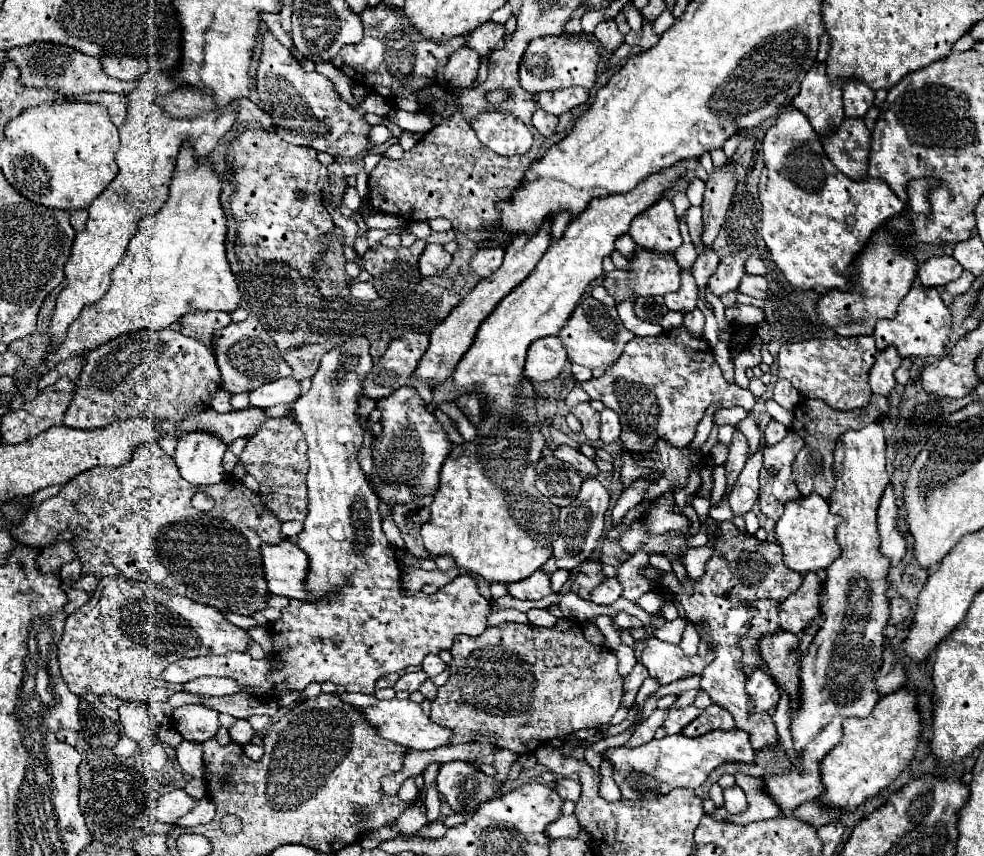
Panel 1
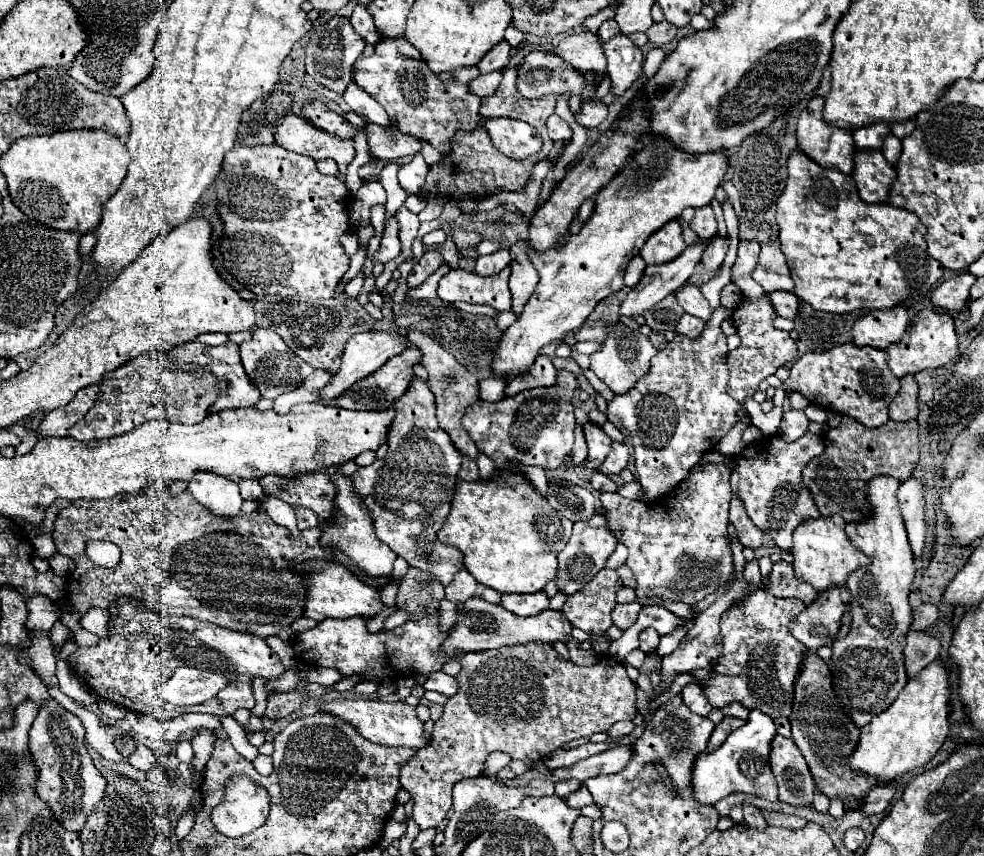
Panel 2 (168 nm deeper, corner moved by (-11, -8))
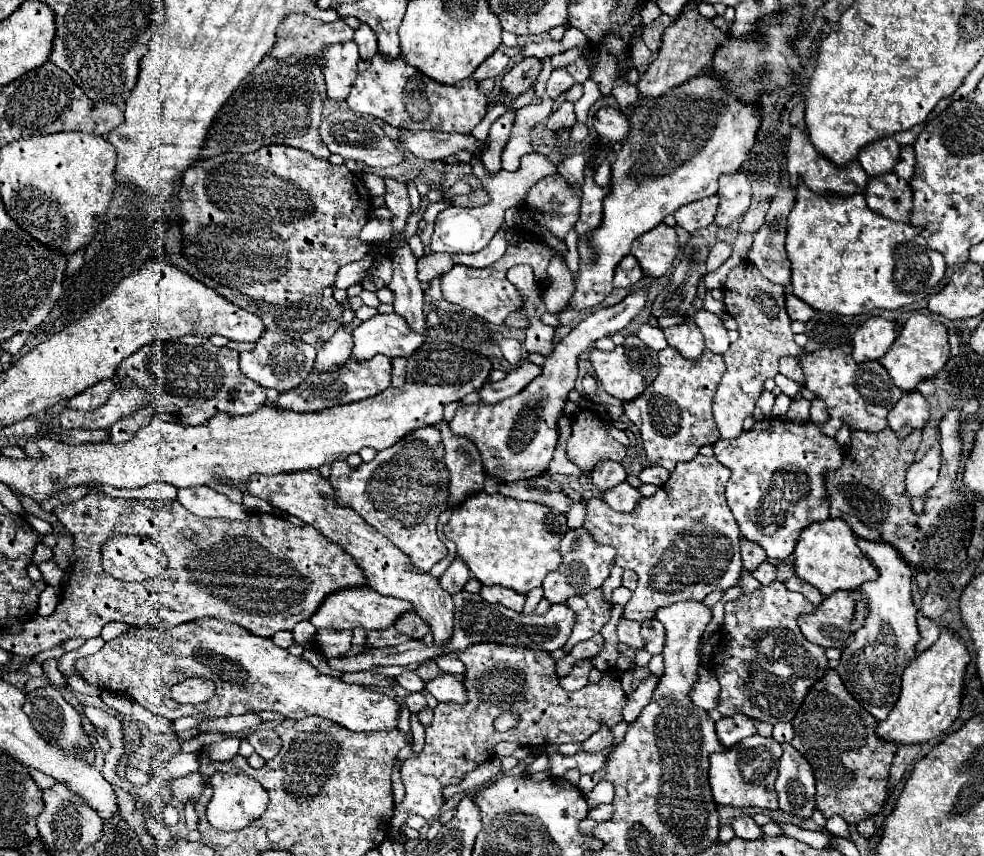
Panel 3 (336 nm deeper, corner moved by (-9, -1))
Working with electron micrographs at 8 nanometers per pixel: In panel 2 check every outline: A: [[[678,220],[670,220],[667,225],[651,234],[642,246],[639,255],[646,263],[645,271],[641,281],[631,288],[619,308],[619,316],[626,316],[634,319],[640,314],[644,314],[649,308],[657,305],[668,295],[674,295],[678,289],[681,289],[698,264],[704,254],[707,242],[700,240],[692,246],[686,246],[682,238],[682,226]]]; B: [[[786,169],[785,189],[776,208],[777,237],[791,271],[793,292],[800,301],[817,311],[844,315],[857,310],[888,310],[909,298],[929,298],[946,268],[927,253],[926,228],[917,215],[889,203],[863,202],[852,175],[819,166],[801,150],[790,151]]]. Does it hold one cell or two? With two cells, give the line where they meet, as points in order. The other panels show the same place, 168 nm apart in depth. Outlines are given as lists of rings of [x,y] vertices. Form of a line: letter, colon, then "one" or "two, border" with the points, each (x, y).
A: two, border (686, 246), (676, 257), (669, 261), (646, 265)
B: one

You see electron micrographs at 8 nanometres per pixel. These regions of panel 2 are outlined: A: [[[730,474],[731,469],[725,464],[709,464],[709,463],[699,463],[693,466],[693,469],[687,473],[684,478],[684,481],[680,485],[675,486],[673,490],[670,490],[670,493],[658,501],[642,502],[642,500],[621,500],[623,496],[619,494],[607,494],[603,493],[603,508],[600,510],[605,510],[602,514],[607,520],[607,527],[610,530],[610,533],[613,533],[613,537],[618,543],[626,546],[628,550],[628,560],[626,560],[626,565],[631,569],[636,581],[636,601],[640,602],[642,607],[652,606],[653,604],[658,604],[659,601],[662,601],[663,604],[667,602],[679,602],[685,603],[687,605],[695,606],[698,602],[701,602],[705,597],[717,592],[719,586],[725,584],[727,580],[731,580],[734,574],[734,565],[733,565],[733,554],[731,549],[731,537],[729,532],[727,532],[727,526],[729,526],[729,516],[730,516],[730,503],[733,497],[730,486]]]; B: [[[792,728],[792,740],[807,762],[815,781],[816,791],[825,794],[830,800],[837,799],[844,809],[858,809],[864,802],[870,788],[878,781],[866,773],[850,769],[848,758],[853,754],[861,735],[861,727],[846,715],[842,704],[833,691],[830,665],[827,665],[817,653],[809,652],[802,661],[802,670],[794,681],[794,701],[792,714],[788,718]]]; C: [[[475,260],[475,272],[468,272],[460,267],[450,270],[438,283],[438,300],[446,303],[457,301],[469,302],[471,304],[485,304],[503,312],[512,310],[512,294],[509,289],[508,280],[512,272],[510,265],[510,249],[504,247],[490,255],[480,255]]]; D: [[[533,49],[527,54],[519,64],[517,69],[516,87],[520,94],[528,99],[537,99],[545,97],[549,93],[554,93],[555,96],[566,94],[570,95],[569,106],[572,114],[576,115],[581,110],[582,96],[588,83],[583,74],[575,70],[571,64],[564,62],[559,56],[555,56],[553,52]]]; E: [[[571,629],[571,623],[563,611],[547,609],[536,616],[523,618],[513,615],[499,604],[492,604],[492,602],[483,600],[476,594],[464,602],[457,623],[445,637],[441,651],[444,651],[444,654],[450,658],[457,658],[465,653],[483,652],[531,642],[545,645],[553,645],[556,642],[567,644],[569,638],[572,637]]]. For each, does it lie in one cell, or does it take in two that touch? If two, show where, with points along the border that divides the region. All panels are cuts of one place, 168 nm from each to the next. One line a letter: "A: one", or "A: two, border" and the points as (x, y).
A: one
B: one
C: two, border (509, 264), (494, 274), (480, 275), (474, 273)
D: one
E: one

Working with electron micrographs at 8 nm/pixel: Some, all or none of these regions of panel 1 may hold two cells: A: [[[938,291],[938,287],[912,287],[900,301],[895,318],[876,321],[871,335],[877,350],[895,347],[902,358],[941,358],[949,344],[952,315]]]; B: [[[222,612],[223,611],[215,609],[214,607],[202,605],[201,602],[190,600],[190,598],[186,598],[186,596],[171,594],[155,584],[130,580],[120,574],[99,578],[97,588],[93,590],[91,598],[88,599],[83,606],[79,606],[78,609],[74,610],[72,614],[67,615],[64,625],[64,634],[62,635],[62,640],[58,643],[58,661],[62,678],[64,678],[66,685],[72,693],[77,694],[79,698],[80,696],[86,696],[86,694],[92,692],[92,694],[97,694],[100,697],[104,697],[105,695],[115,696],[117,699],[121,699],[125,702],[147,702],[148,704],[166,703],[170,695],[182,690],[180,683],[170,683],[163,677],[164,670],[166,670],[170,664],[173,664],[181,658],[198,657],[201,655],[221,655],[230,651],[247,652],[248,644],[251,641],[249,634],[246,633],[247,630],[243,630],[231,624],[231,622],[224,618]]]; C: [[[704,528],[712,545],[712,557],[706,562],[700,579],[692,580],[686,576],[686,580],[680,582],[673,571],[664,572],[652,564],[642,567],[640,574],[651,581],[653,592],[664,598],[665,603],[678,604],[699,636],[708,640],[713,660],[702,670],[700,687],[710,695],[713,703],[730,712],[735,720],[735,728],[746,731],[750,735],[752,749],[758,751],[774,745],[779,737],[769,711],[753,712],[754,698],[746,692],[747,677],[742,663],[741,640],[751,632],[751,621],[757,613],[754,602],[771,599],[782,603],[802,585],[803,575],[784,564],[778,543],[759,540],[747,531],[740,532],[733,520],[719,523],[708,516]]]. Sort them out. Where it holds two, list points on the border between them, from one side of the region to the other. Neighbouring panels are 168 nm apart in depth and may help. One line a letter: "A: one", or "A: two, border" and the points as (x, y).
A: one
B: one
C: one

